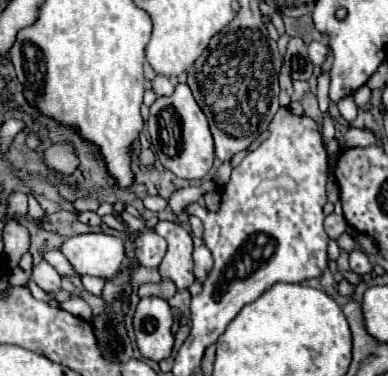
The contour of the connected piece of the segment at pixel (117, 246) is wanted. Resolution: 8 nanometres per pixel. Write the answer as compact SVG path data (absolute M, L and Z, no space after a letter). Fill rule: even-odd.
M78 234L62 242L60 252L70 260L74 270L84 276L112 278L120 272L126 258L124 240L112 234Z

